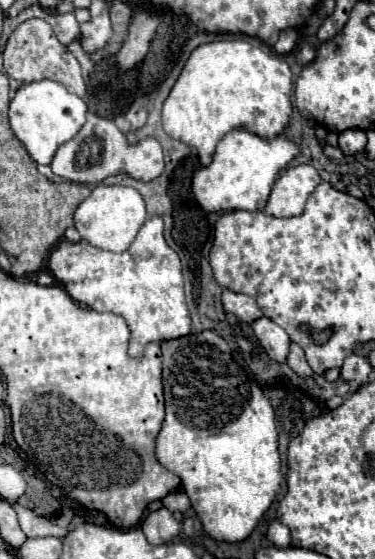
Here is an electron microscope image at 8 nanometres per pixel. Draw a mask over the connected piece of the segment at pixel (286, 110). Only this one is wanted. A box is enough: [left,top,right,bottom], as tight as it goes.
[162,39,292,165]

